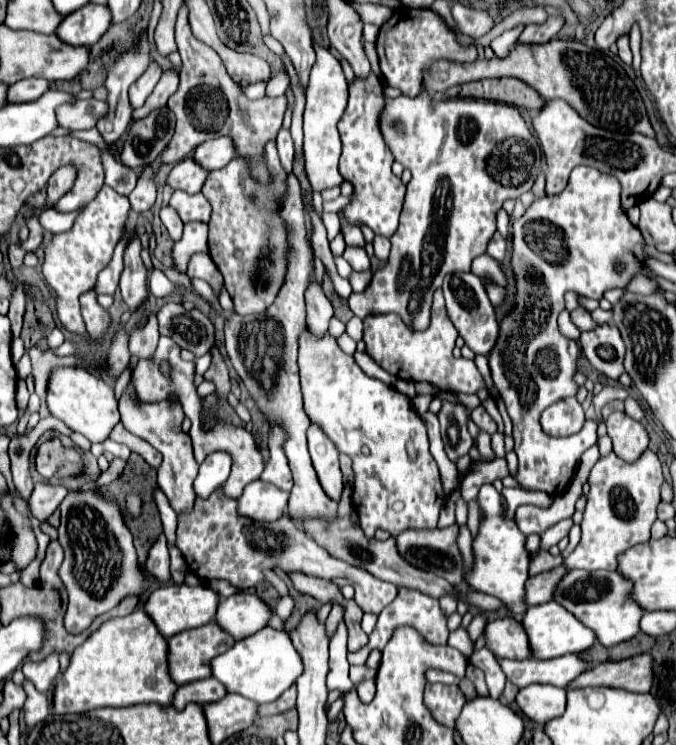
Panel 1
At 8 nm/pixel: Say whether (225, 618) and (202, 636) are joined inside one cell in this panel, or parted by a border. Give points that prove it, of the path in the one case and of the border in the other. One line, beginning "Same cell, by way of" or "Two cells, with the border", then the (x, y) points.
Two cells, with the border (214, 620), (215, 624), (220, 629), (222, 629), (223, 632), (226, 632), (228, 633), (228, 635), (231, 635), (235, 639), (235, 641)

